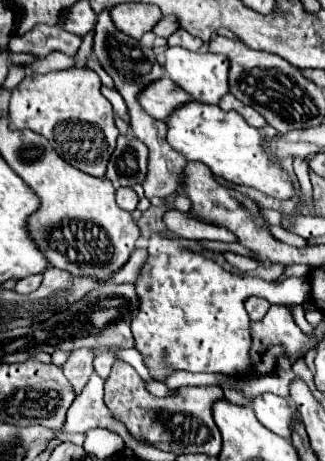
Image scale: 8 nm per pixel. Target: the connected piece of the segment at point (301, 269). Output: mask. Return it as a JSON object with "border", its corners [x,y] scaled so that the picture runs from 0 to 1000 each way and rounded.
{"border":[[[905,573],[889,575],[880,579],[877,588],[865,597],[865,601],[855,605],[855,610],[877,607],[883,603],[914,599],[929,601],[942,599],[948,594],[948,577],[938,573]]]}

